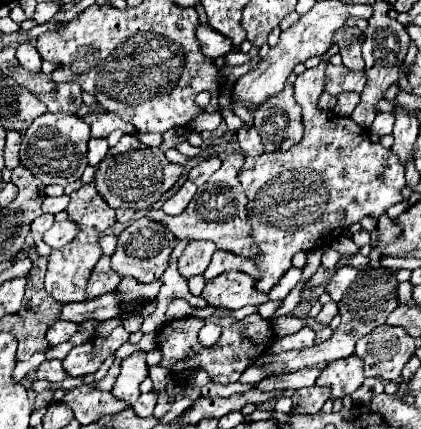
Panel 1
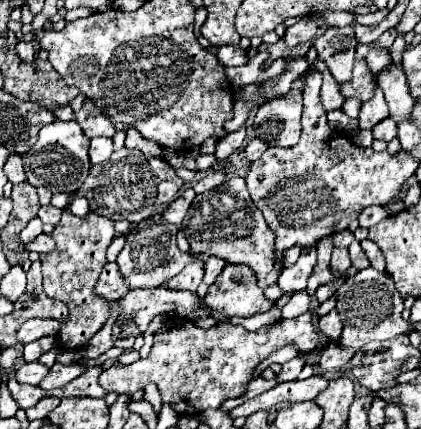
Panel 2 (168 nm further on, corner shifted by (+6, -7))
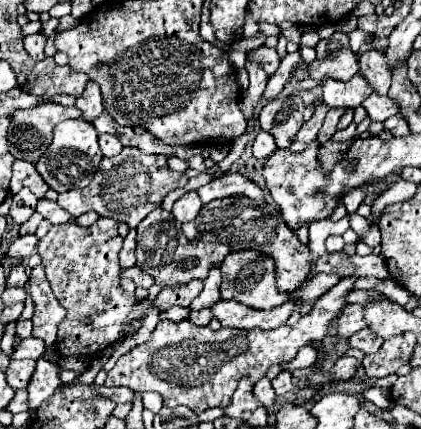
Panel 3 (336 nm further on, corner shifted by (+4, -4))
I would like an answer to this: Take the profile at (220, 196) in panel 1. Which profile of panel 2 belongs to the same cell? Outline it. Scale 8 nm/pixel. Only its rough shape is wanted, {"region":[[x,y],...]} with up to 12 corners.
{"region":[[242,177],[196,195],[182,233],[192,253],[248,265],[276,283],[274,235]]}

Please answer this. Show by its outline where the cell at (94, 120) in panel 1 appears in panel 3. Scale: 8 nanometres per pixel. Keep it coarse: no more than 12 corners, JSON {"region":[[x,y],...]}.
{"region":[[88,82],[76,98],[84,120],[102,114],[102,96],[96,82]]}

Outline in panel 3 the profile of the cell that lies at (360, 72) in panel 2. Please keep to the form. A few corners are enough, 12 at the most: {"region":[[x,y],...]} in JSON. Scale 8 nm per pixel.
{"region":[[382,52],[360,56],[360,74],[388,94],[392,72]]}

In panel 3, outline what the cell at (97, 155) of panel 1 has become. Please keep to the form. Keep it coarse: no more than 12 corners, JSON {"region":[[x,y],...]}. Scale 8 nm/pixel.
{"region":[[100,134],[104,156],[122,152],[122,144],[114,134]]}

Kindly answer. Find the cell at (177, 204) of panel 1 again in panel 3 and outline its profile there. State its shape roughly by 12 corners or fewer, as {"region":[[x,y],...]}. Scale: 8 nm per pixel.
{"region":[[196,192],[174,202],[172,214],[178,222],[190,222],[202,210]]}

